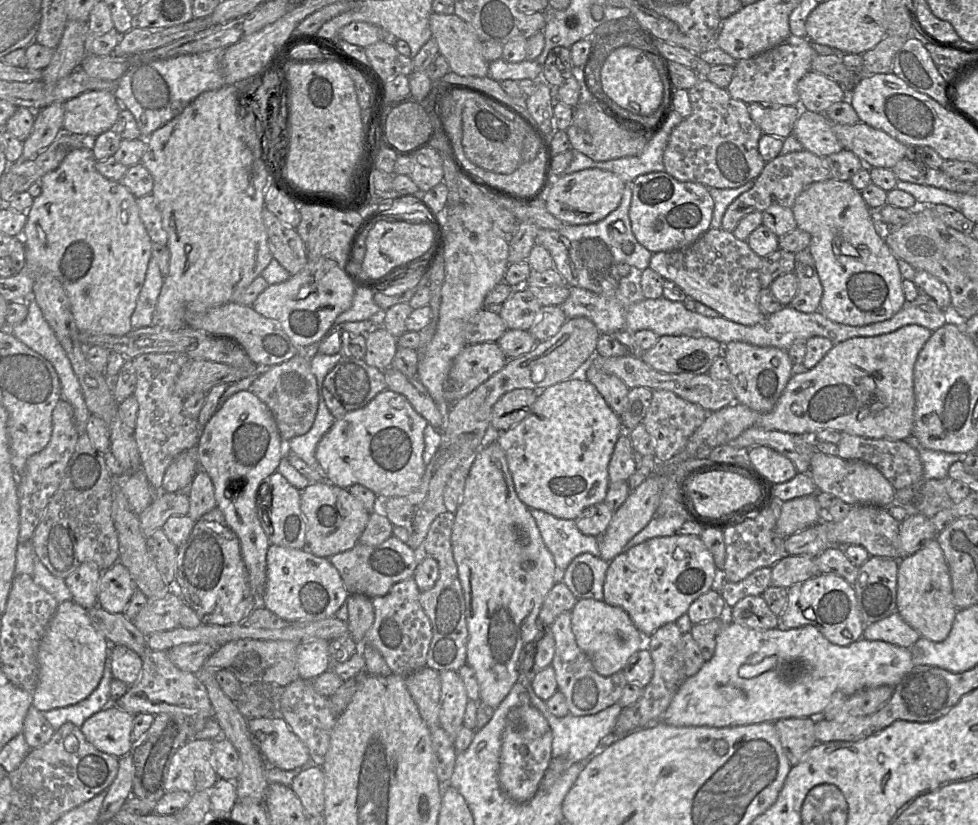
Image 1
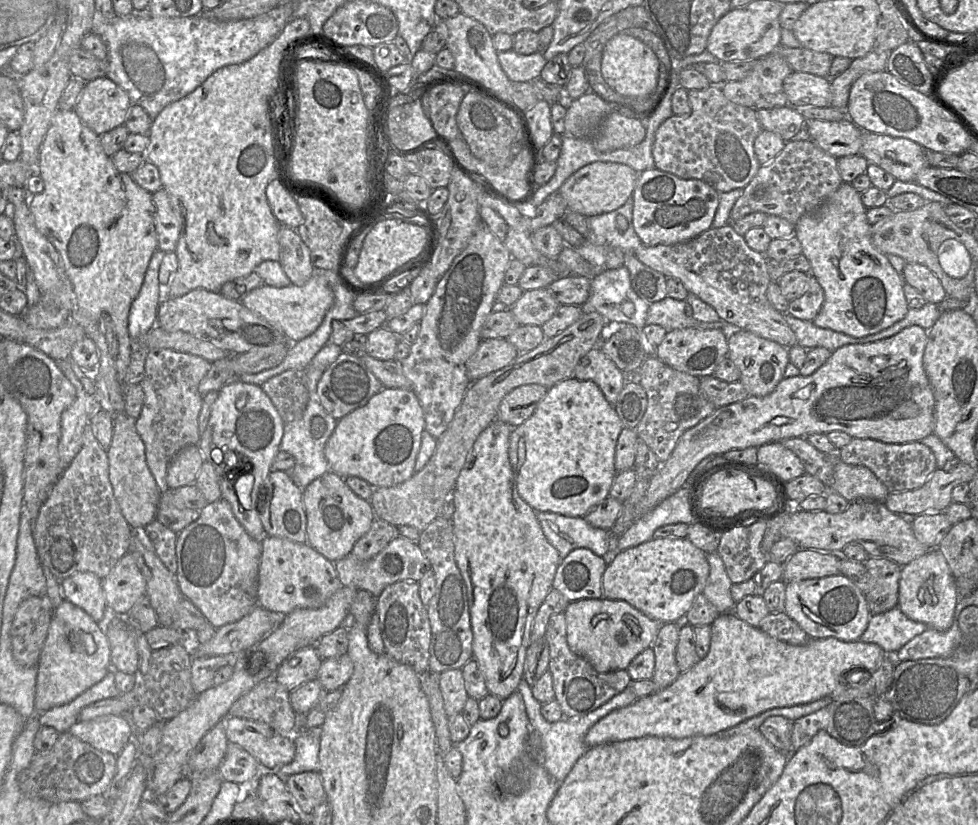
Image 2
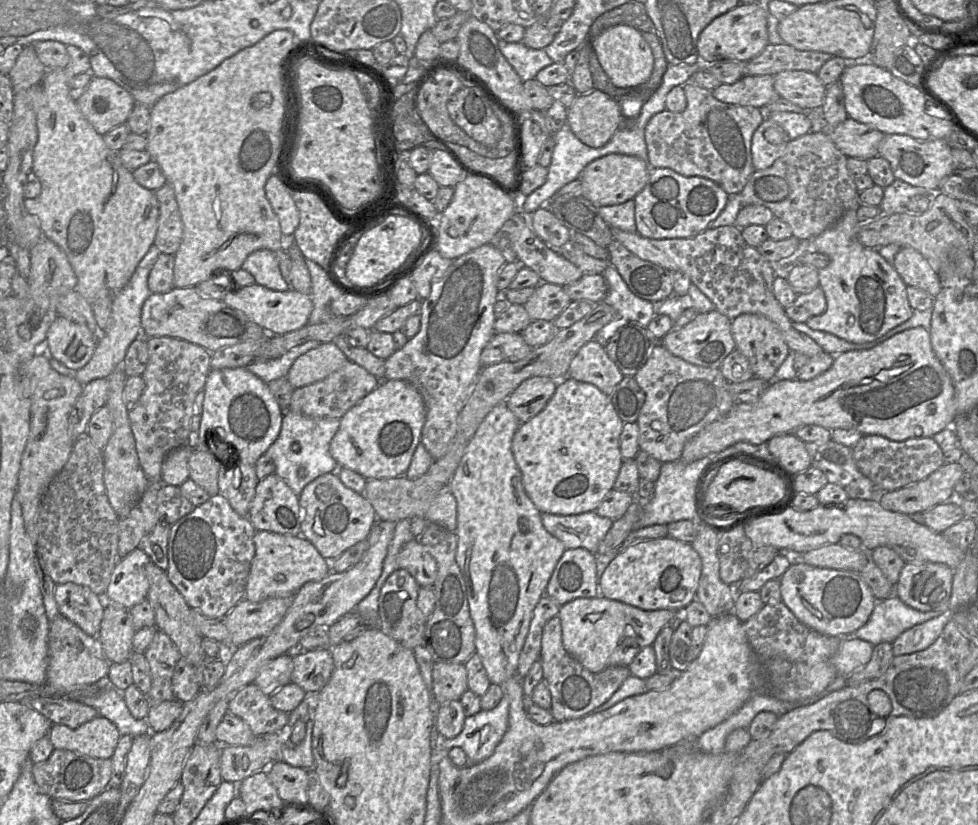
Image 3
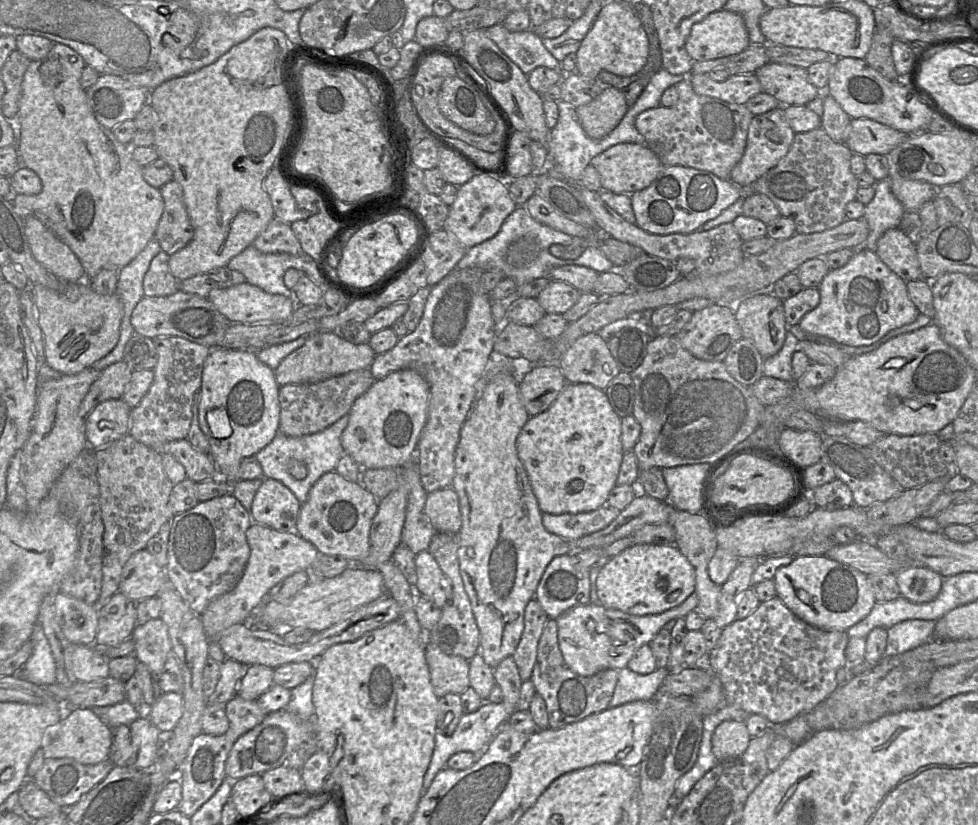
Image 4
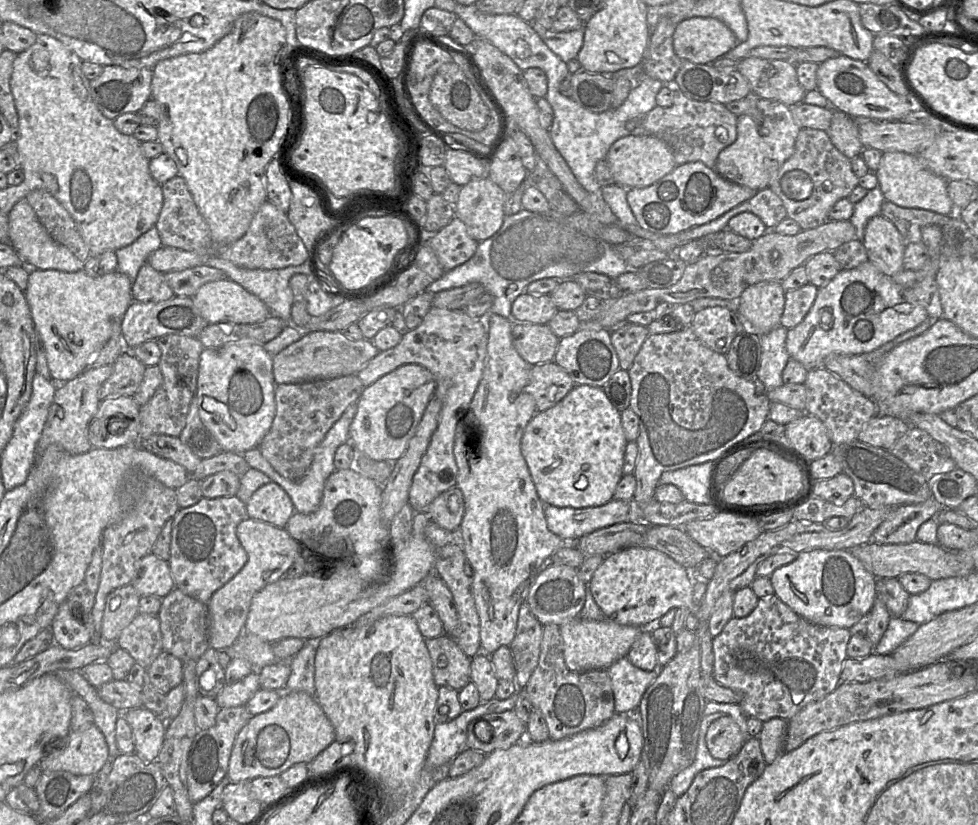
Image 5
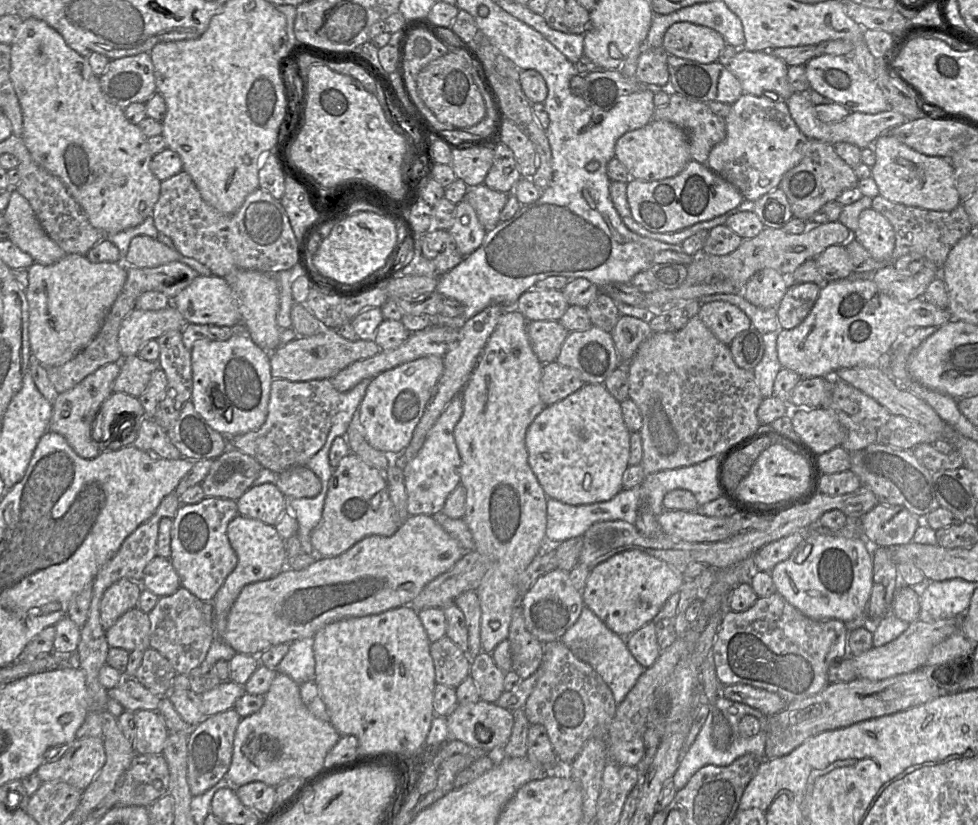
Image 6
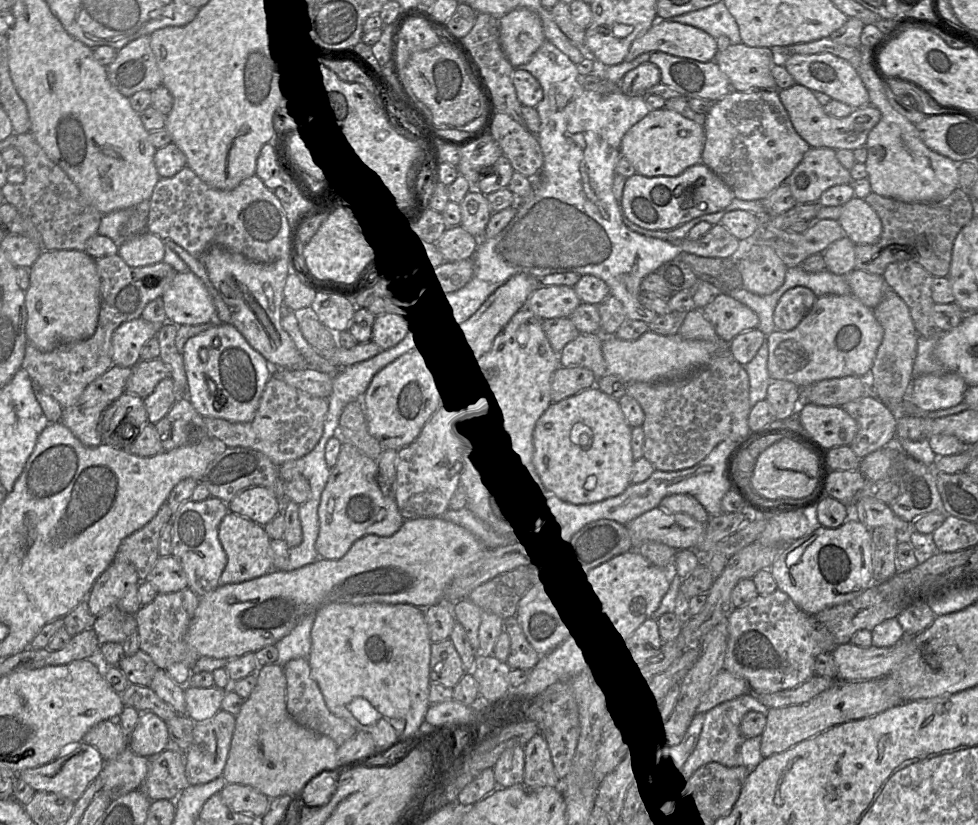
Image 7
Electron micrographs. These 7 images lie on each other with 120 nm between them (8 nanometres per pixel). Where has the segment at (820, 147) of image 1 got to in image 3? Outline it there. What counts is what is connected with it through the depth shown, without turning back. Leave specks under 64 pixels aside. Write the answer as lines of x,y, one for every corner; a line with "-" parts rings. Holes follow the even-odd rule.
848,117
834,128
827,128
829,137
847,157
869,160
879,156
879,144
885,134
867,124

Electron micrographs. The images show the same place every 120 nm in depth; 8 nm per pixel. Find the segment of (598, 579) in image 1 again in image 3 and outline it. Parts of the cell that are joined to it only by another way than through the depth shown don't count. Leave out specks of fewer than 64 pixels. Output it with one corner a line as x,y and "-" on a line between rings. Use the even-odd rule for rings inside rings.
585,548
565,549
551,574
545,594
560,605
576,598
597,596
595,554

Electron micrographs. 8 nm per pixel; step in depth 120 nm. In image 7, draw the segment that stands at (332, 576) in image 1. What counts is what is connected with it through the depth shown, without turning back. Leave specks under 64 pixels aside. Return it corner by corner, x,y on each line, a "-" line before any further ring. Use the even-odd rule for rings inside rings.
228,512
218,527
218,538
227,555
226,566
220,576
219,585
248,581
273,570
270,542
264,527
249,518

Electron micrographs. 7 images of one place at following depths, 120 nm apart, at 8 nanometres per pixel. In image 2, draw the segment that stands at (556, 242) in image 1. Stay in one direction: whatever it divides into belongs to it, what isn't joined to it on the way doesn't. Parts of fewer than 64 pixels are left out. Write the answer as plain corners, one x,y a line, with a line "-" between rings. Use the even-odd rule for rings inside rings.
632,196
618,209
588,217
589,229
588,239
579,247
566,246
558,256
558,261
567,274
583,276
593,279
604,272
605,269
605,248
618,247
625,254
633,254
642,244
633,227
633,198

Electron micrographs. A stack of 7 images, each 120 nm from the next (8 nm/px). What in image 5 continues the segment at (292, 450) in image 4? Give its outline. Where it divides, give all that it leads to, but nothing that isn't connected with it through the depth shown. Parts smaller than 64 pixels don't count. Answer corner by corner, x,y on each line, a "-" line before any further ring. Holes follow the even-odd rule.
357,404
349,405
343,412
339,420
328,430
323,440
315,449
313,460
307,473
298,480
289,480
277,473
271,464
262,456
257,447
250,449
242,454
250,468
257,469
266,474
273,482
281,486
291,498
295,512
304,514
316,511
321,503
324,485
327,478
336,470
334,466
334,455
337,448
349,442
349,428
357,412

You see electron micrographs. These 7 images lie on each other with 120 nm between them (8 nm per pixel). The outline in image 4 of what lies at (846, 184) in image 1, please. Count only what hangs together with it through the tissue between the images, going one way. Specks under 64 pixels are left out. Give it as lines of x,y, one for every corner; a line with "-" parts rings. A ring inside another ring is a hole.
860,247
849,262
830,270
818,286
820,302
799,321
799,328
810,335
830,338
848,346
867,346
889,331
914,322
920,312
910,300
906,283
877,256

